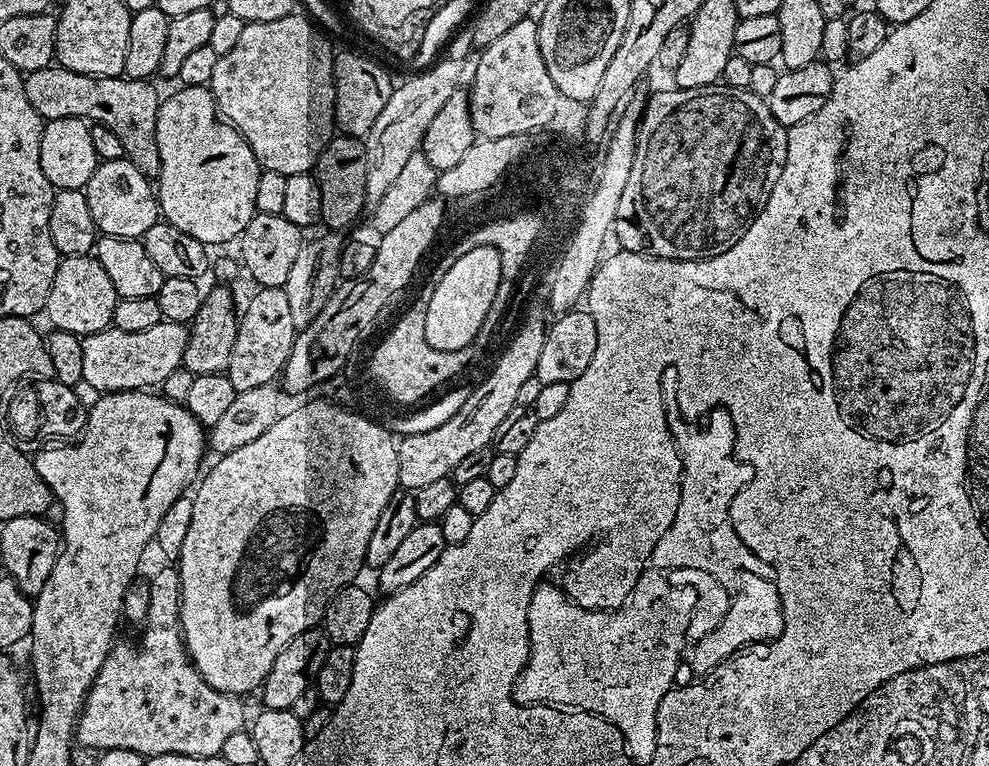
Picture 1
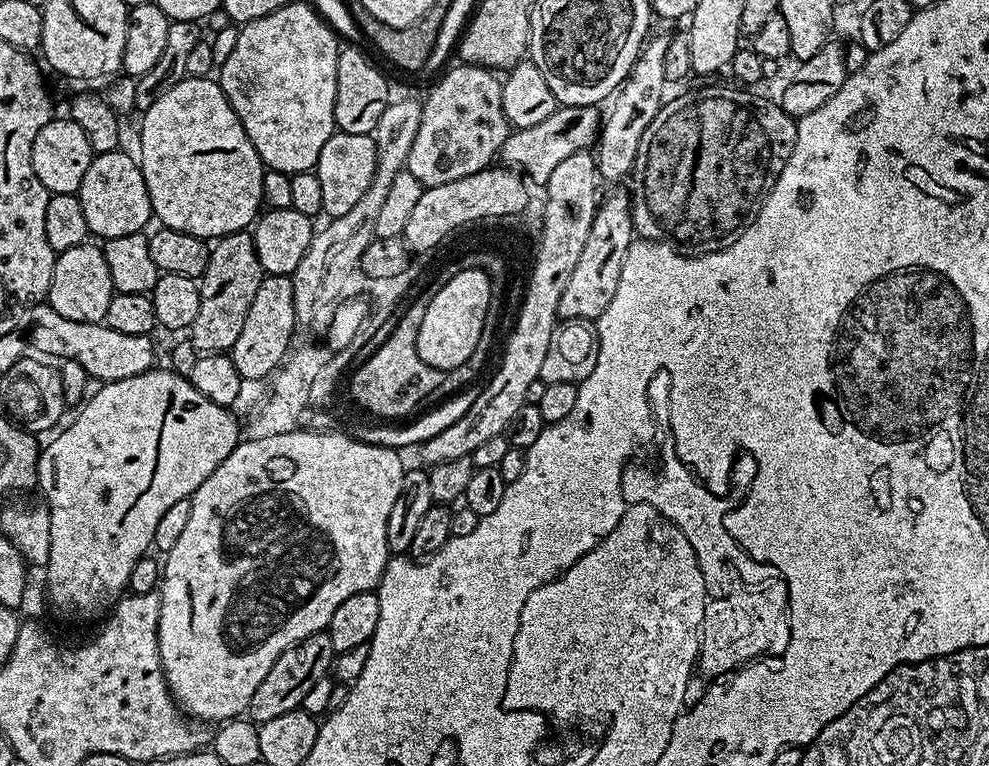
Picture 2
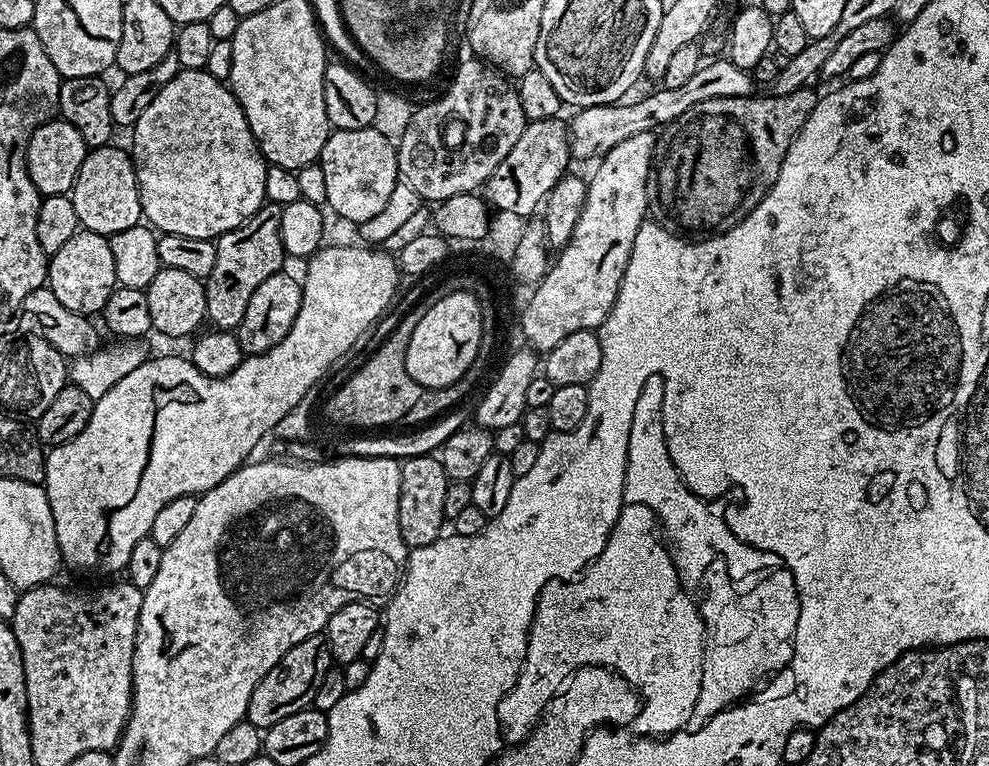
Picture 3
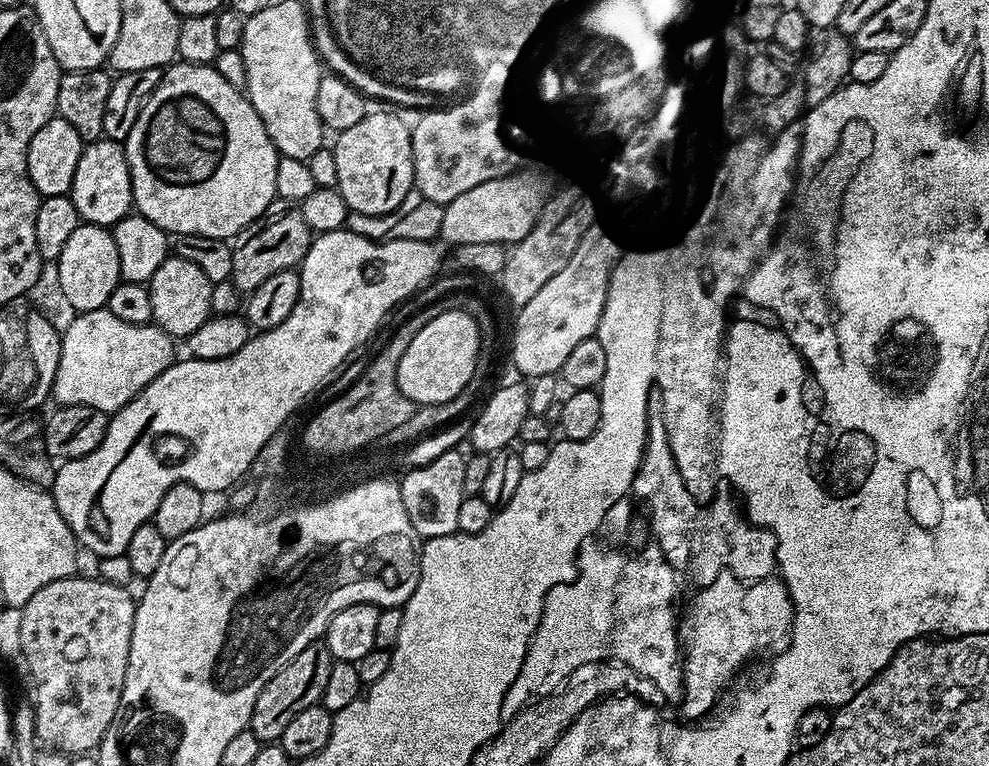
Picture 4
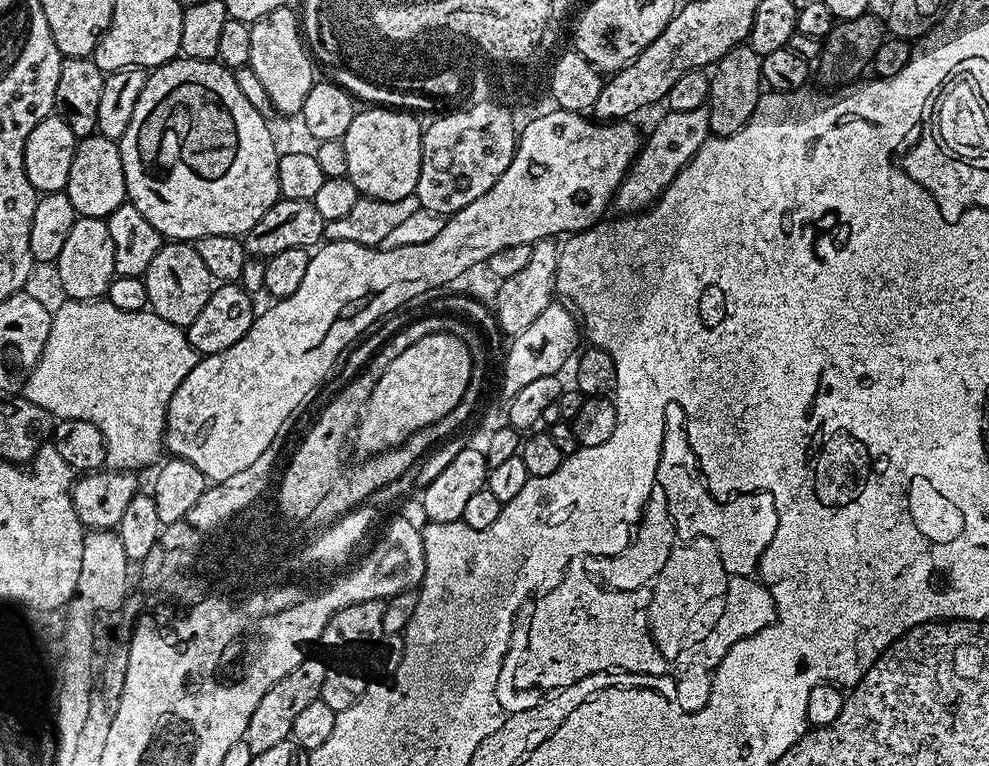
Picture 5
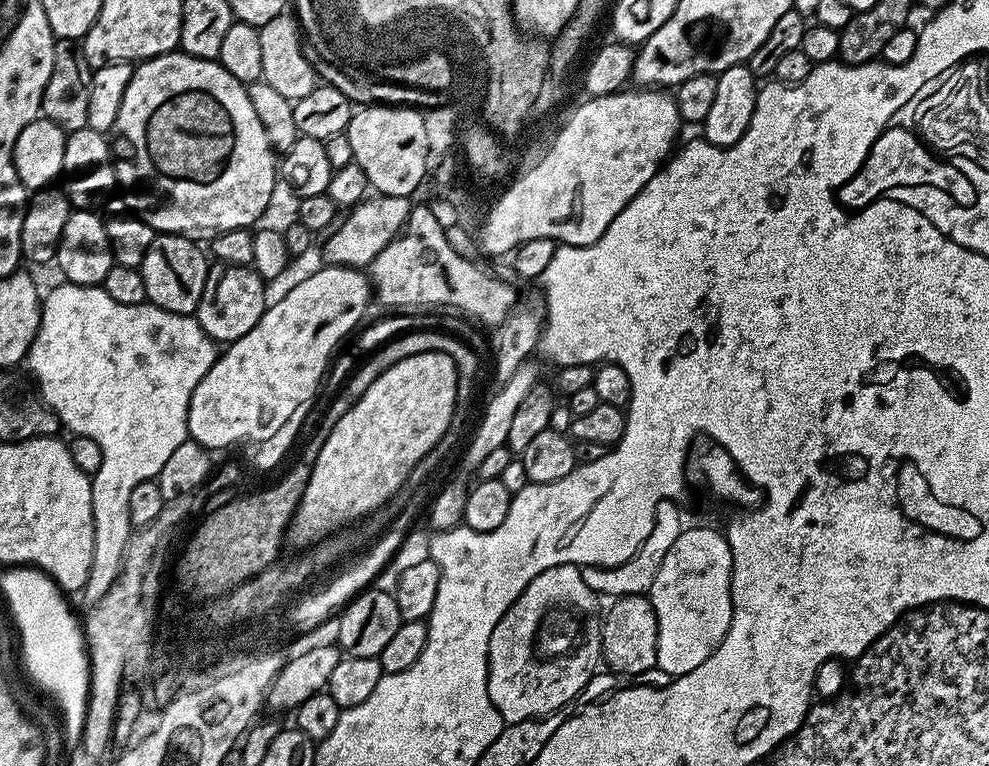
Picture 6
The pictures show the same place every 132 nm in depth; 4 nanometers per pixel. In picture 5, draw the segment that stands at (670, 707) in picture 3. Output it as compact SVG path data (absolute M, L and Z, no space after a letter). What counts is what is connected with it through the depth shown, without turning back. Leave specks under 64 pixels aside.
M573 562L540 598L536 605L531 605L532 616L527 617L528 641L520 665L516 667L516 685L520 688L559 690L586 678L592 672L613 670L637 672L647 676L669 675L670 662L658 650L652 637L652 628L648 625L650 596L647 591L618 592L593 580L583 563Z

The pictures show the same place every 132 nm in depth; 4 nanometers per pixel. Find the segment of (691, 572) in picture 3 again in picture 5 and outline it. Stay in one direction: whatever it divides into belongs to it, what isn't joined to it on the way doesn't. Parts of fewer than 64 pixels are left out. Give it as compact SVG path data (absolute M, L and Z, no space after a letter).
M671 400L666 406L666 426L656 484L662 486L666 494L666 506L670 510L672 525L676 527L676 535L681 541L696 540L701 536L714 542L729 577L752 576L759 569L766 546L770 546L780 531L774 498L768 492L756 490L743 498L736 498L733 504L724 504L728 502L721 502L708 491L692 449L688 417L684 415L684 407L677 400Z

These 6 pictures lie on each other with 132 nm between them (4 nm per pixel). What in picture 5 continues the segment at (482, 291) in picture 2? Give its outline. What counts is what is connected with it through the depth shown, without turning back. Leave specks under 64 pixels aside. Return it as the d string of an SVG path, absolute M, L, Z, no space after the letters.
M449 332L430 334L410 350L398 354L394 362L386 366L374 394L360 415L354 433L354 445L365 457L375 456L390 448L396 448L416 431L448 415L466 394L472 378L472 354L470 350Z

